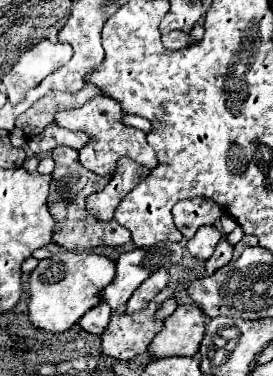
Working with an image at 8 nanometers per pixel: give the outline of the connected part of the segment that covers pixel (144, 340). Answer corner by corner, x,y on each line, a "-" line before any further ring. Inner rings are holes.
166,288
148,304
146,310
140,310
132,316
114,312
108,328
102,334
102,350
106,356
118,360
130,360
148,350
152,338
164,328
164,320
156,316
164,300
172,296
172,290

